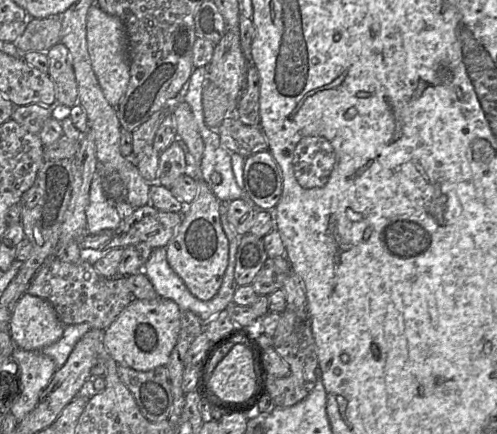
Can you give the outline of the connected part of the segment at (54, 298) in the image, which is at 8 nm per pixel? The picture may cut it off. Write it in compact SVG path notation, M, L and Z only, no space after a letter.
M49 256L36 271L26 293L46 299L64 325L87 323L91 329L106 330L122 310L135 299L128 278L106 278L88 261L68 263Z

